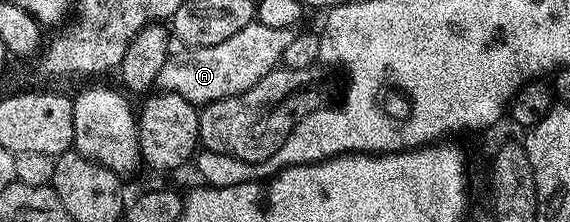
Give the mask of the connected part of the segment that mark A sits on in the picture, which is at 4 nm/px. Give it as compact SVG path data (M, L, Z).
M254 20L246 24L242 32L234 32L230 40L222 40L222 44L184 48L181 54L169 53L166 64L162 64L162 72L158 72L155 85L163 93L182 96L182 100L192 102L198 108L238 96L261 85L269 72L281 65L282 52L286 52L296 33L293 28L266 28L266 24Z

